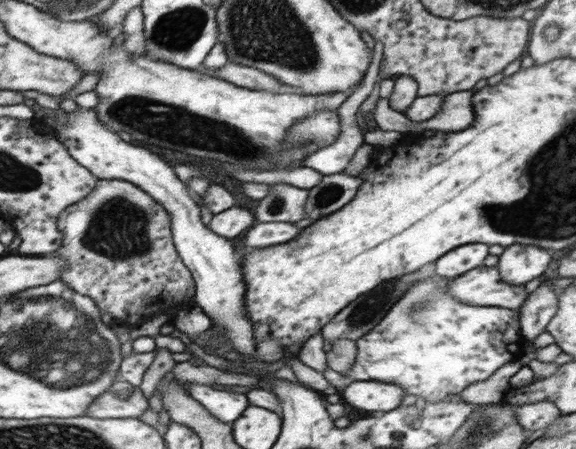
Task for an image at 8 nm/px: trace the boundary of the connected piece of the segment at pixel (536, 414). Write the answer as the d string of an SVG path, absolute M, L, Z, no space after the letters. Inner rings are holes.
M536 401L528 404L512 405L518 416L521 427L526 431L540 431L549 426L560 412L555 404L548 401Z

